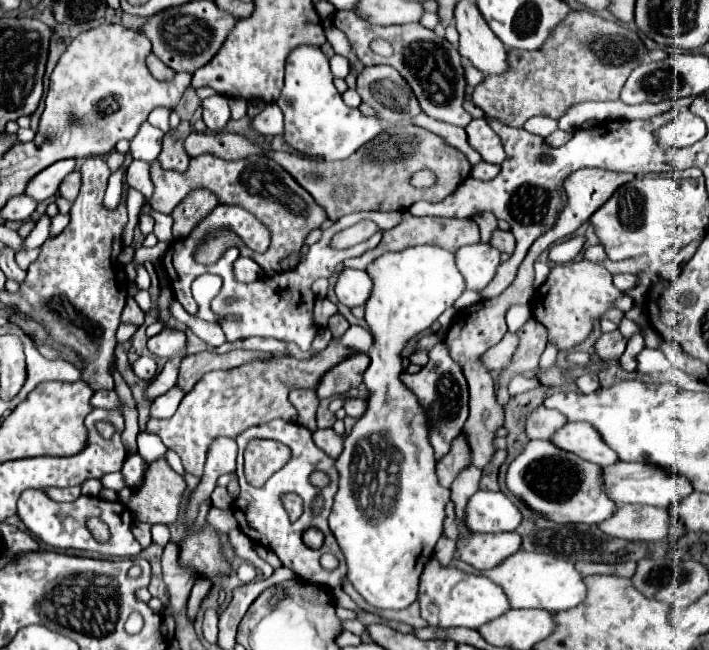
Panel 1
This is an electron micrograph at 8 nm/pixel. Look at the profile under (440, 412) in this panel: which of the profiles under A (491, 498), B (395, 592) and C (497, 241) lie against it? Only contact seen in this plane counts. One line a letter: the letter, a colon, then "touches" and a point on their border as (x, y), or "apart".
A: apart
B: touches (425, 413)
C: apart

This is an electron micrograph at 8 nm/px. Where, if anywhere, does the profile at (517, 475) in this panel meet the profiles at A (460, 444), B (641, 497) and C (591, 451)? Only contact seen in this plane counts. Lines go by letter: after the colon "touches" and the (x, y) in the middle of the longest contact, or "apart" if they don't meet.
A: apart
B: touches (605, 491)
C: touches (574, 454)

